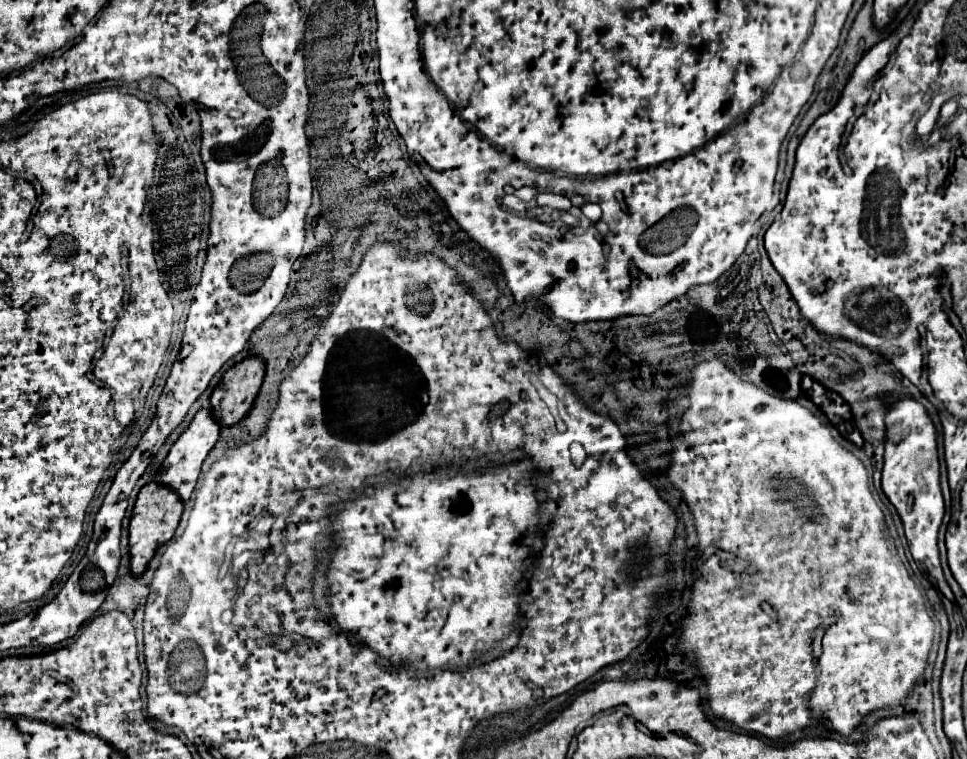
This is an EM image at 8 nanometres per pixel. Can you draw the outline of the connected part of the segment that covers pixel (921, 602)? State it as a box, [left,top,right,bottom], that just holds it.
[667,359,935,739]

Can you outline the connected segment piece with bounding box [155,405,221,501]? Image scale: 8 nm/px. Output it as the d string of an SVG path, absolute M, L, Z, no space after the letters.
M203 405L203 407L195 413L195 417L193 417L193 421L189 423L189 427L187 427L187 429L181 433L181 437L173 443L173 447L171 447L169 455L165 457L165 461L163 461L163 465L161 465L161 469L159 469L159 473L155 475L155 481L173 487L173 491L177 491L183 501L187 501L187 499L191 497L193 489L195 489L195 483L197 483L197 479L199 479L201 465L203 465L207 453L211 451L211 447L213 447L213 445L217 443L217 439L219 439L219 429L221 429L221 425L215 421L215 417L213 417L213 413L211 413L211 405Z

